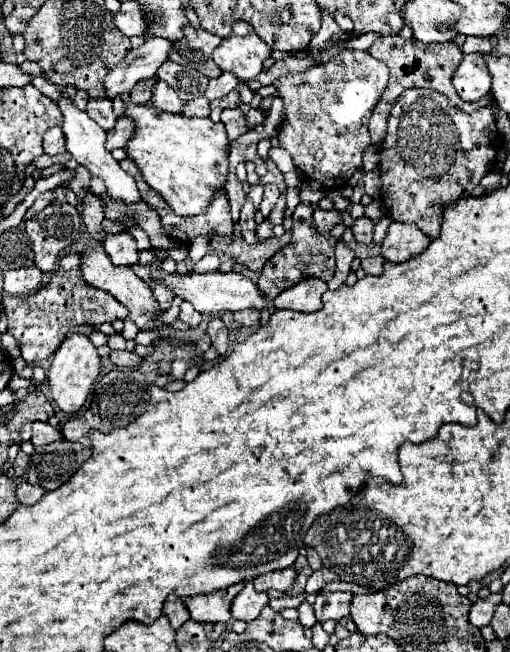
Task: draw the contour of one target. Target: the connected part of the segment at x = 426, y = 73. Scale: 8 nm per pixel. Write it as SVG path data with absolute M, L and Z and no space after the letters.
M394 34L394 36L384 36L384 38L378 38L370 50L368 50L374 58L382 60L388 70L390 70L390 82L386 86L386 92L384 96L380 98L378 106L374 108L372 116L370 116L370 138L372 138L372 144L374 146L380 146L382 140L386 138L386 120L388 120L388 114L396 102L396 98L402 94L402 90L410 88L410 86L418 86L418 88L428 88L428 90L436 90L440 94L444 94L448 98L448 102L452 102L454 108L462 110L464 114L472 114L476 112L478 108L486 106L490 100L488 98L482 98L478 102L462 102L462 98L458 98L458 92L454 90L454 84L452 84L452 76L454 76L454 70L458 68L458 62L462 62L462 50L456 42L444 42L444 44L422 44L418 42L416 38L402 38L400 34Z

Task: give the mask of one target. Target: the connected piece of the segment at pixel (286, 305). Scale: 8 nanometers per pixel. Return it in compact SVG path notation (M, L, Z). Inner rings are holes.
M306 278L306 282L298 282L290 290L284 290L274 298L276 308L298 310L298 312L316 312L322 308L322 294L326 292L326 282L318 278Z

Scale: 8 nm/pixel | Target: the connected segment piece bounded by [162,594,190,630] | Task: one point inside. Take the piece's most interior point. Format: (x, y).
(174, 608)

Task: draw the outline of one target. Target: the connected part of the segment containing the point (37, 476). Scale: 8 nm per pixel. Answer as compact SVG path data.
M62 438L50 444L44 452L32 454L32 462L26 470L26 480L30 484L46 486L46 490L60 488L74 476L74 472L82 468L82 464L90 456L92 456L90 448Z

